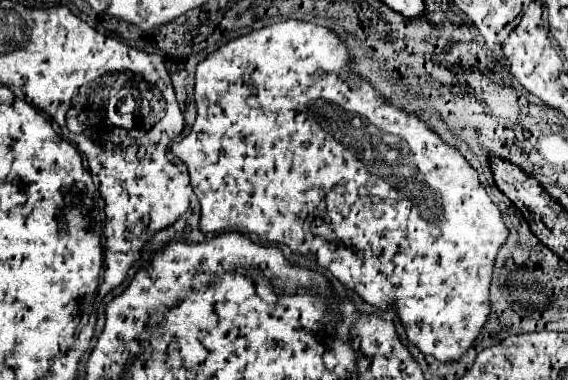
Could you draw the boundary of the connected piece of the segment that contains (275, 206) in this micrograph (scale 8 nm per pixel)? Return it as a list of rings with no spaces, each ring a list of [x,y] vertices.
[[[285,20],[273,26],[265,26],[259,30],[253,30],[245,36],[239,36],[235,40],[229,40],[221,48],[217,48],[213,54],[209,54],[205,60],[197,64],[195,74],[195,104],[197,104],[197,118],[193,122],[191,132],[171,146],[171,152],[183,160],[183,164],[189,170],[191,186],[201,202],[201,220],[199,228],[201,232],[221,232],[229,226],[241,226],[241,232],[257,234],[259,240],[267,244],[285,244],[295,254],[313,254],[311,246],[303,246],[305,242],[305,220],[311,218],[311,206],[325,206],[323,214],[319,212],[323,220],[333,218],[329,228],[337,236],[341,244],[329,243],[329,256],[317,256],[317,264],[325,270],[329,270],[345,288],[353,290],[363,302],[387,310],[393,306],[403,320],[403,328],[407,330],[407,338],[411,344],[415,344],[425,356],[435,356],[439,362],[451,362],[459,360],[467,350],[473,346],[475,338],[481,334],[485,322],[491,314],[491,302],[489,302],[489,288],[491,288],[491,274],[495,266],[497,252],[507,242],[509,230],[503,220],[503,212],[491,202],[485,188],[479,182],[477,170],[465,160],[465,156],[451,144],[443,142],[431,126],[427,126],[425,120],[421,120],[417,114],[409,114],[407,110],[401,110],[387,100],[383,100],[377,90],[365,82],[361,76],[353,74],[351,70],[351,54],[347,50],[347,44],[339,38],[339,34],[327,26],[319,26],[305,20]]]

